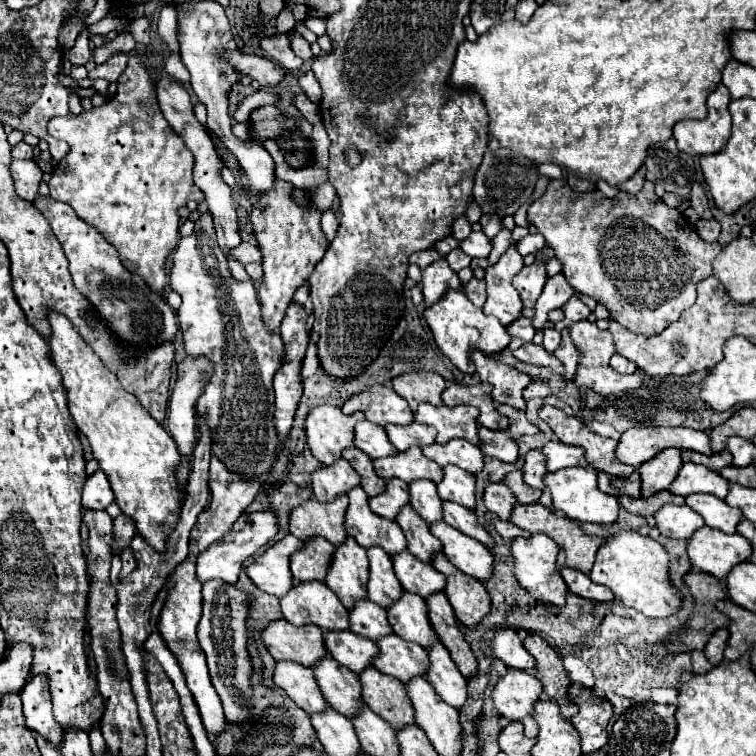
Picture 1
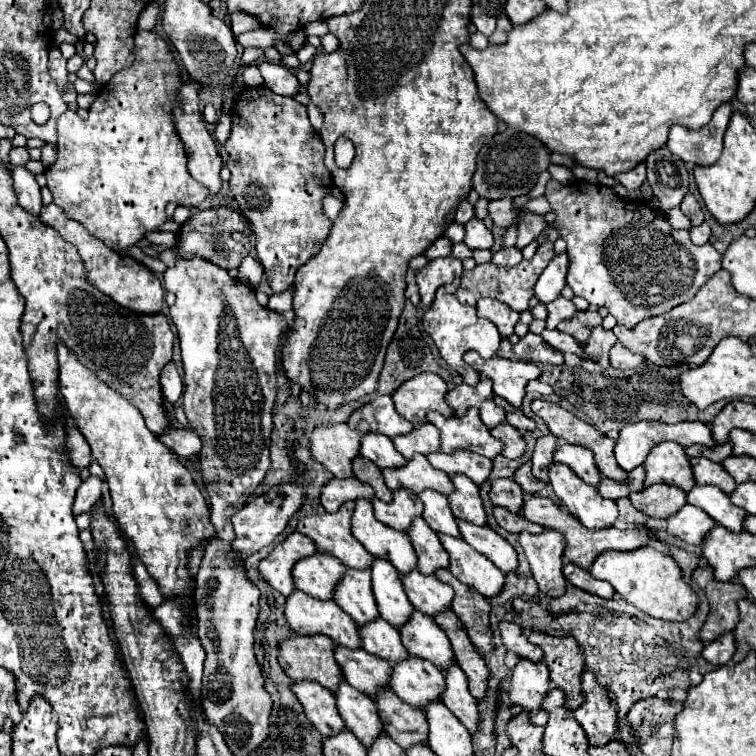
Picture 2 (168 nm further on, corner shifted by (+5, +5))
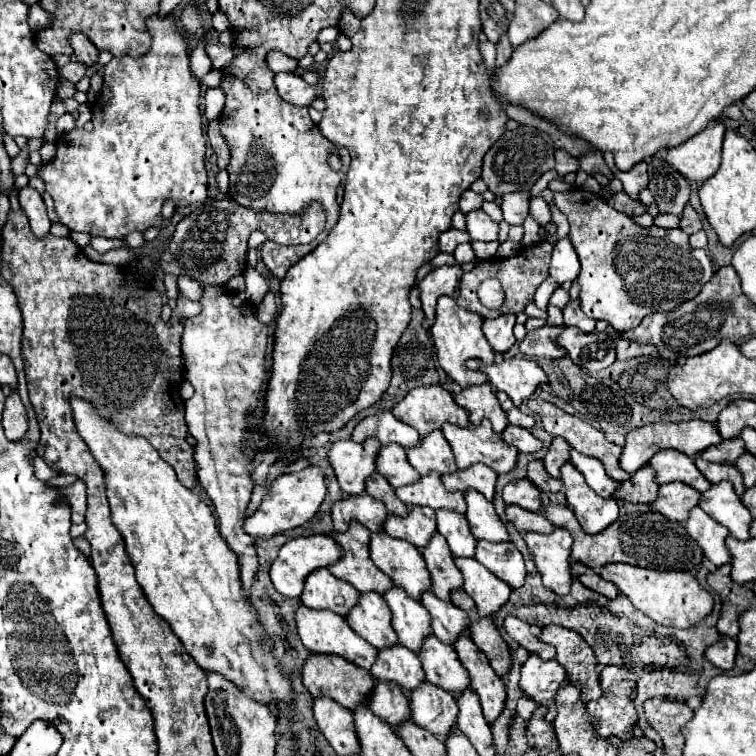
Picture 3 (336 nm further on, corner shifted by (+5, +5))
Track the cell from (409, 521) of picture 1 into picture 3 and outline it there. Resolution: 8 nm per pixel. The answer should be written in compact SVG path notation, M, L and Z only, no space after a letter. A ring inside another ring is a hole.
M433 533L429 545L423 547L421 555L431 573L431 591L439 599L449 599L449 591L453 591L453 587L461 587L461 573L453 563L453 553L449 551L445 537Z

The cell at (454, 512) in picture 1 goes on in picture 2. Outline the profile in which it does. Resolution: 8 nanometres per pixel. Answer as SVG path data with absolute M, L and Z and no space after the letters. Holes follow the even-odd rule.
M457 519L457 523L459 523L463 539L467 543L471 543L471 547L475 551L479 551L489 561L493 561L503 573L517 571L517 567L519 567L517 553L499 533L495 533L491 527L477 527L477 525L461 521L461 519Z

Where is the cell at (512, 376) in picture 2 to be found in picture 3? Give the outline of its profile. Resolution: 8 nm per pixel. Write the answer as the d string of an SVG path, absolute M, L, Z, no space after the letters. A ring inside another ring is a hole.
M469 359L467 367L483 371L491 385L497 391L505 391L517 407L523 399L533 395L537 385L547 383L545 371L531 359L501 359L493 365L485 365L479 359Z

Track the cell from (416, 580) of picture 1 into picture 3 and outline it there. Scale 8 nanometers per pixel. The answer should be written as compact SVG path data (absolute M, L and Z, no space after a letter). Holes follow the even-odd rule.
M423 591L421 603L431 615L431 629L443 643L453 643L457 635L465 633L469 627L469 617L465 611L455 607L451 601L435 597L431 591Z

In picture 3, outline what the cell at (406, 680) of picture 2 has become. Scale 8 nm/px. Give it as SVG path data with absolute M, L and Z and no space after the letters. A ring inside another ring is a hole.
M427 679L421 681L419 687L409 691L409 707L411 719L433 735L445 737L449 729L457 723L455 697Z

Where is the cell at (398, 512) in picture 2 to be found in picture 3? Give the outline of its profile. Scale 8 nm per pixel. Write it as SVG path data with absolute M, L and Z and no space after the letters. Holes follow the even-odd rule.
M409 505L409 513L405 517L389 513L383 527L391 537L405 539L423 549L425 543L429 543L429 535L435 531L435 511L431 507Z

